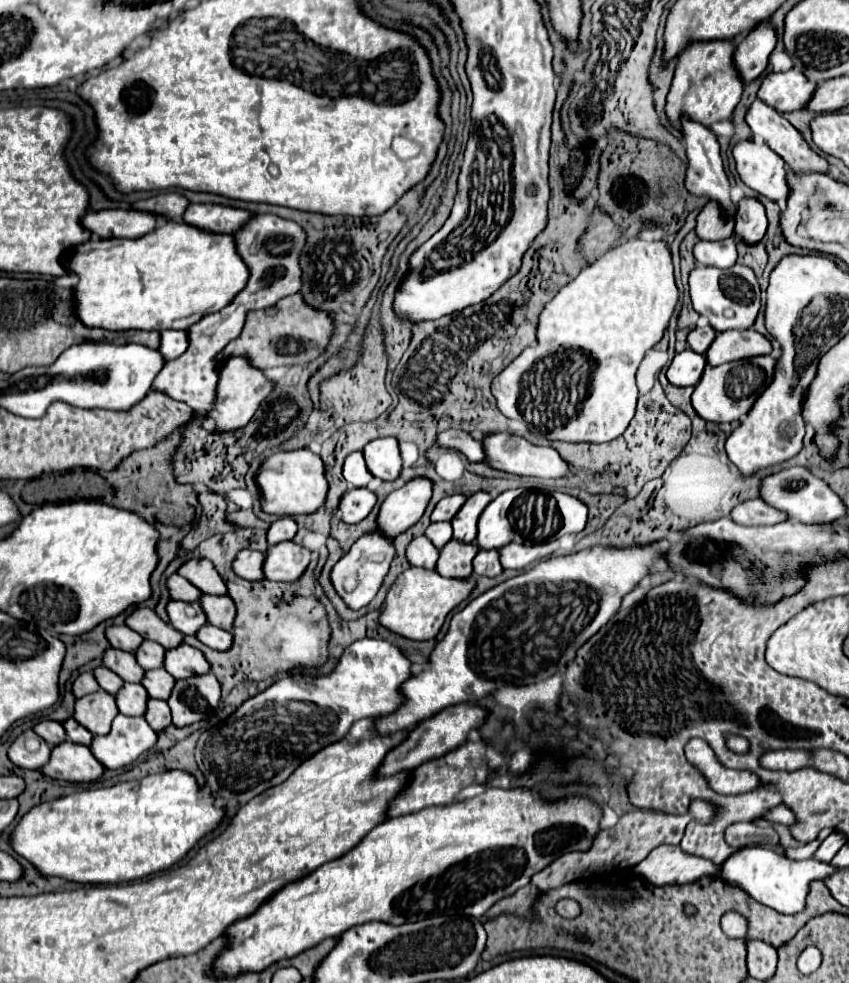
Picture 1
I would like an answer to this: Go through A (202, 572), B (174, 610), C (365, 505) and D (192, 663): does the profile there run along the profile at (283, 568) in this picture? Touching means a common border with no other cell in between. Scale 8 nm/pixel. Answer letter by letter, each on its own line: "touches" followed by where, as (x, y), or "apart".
A: apart
B: apart
C: apart
D: apart

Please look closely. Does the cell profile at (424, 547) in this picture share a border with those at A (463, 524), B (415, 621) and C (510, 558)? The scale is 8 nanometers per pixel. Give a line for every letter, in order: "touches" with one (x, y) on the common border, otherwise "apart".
A: apart
B: touches (422, 567)
C: apart

